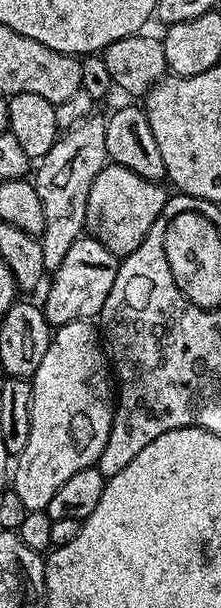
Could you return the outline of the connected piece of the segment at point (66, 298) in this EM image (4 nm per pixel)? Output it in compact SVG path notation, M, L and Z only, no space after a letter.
M93 237L76 240L64 255L64 261L53 268L54 280L50 288L49 283L45 288L44 310L51 328L57 329L77 319L93 320L101 316L104 301L108 301L108 293L112 293L112 284L116 282L119 262L119 256L112 254L100 240Z

